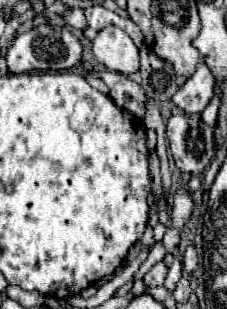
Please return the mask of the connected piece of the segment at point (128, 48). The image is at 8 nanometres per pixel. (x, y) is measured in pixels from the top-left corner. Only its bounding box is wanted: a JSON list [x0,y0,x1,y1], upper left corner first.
[92,26,140,74]

